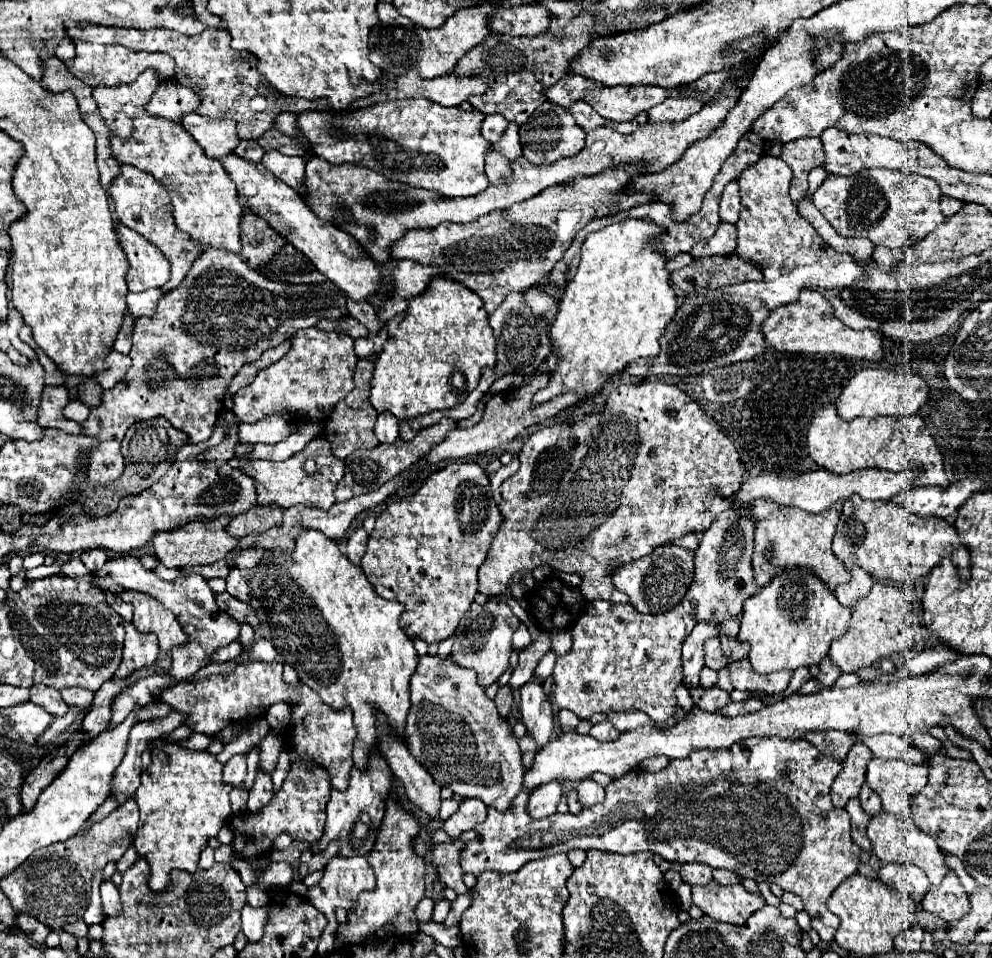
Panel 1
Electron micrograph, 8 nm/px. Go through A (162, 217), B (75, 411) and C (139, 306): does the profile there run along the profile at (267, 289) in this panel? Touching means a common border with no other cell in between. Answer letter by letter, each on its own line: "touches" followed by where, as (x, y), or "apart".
A: touches (186, 275)
B: touches (86, 417)
C: touches (154, 311)

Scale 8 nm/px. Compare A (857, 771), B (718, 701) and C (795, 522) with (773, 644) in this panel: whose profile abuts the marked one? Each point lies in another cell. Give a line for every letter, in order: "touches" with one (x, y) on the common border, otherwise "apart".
A: apart
B: apart
C: touches (805, 569)

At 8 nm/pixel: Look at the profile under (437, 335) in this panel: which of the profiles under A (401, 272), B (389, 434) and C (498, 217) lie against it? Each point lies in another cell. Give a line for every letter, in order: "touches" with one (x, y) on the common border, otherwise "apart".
A: touches (417, 296)
B: touches (390, 413)
C: touches (470, 289)

